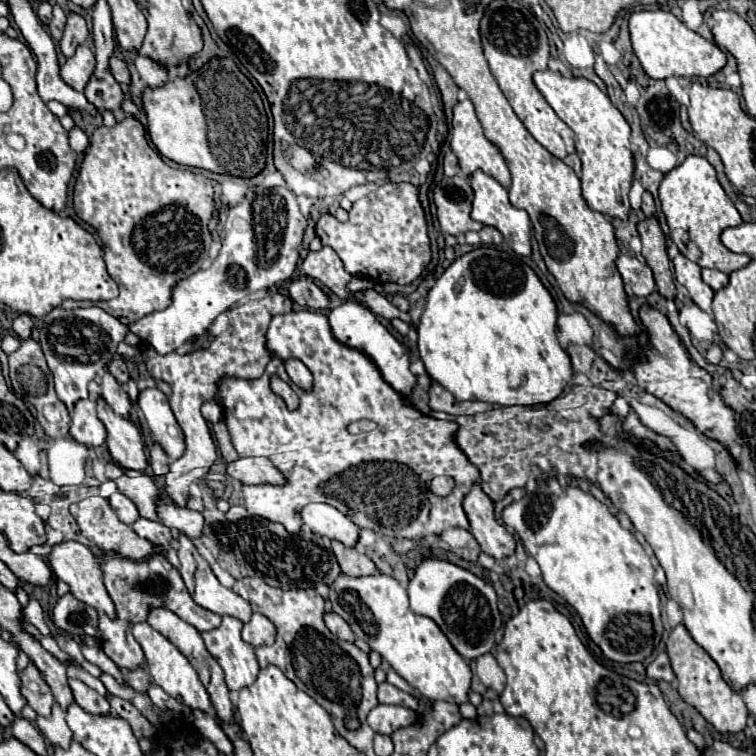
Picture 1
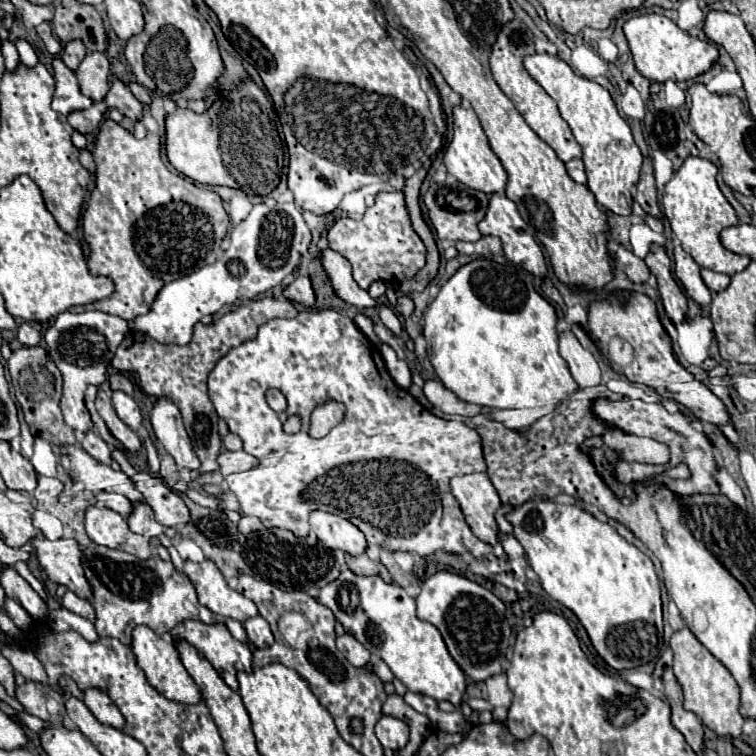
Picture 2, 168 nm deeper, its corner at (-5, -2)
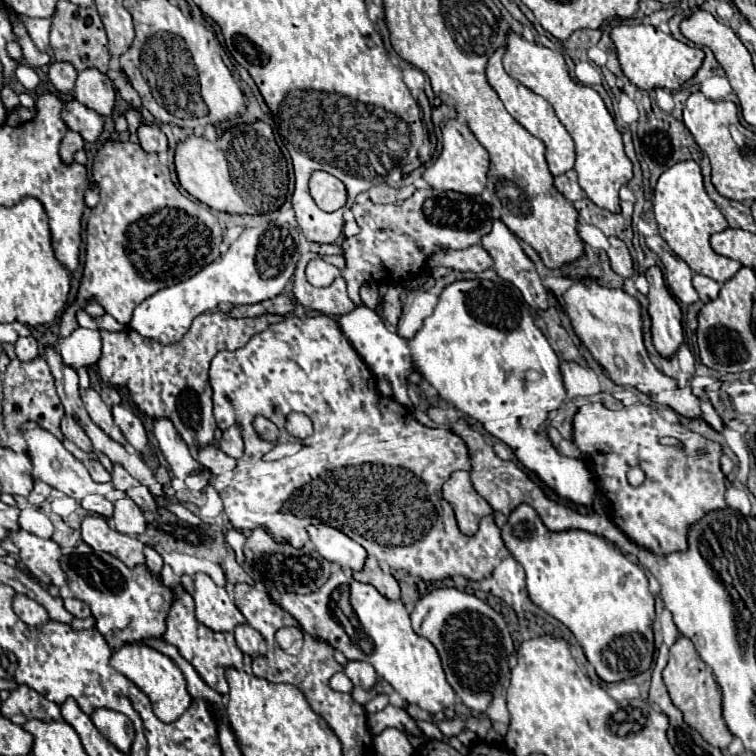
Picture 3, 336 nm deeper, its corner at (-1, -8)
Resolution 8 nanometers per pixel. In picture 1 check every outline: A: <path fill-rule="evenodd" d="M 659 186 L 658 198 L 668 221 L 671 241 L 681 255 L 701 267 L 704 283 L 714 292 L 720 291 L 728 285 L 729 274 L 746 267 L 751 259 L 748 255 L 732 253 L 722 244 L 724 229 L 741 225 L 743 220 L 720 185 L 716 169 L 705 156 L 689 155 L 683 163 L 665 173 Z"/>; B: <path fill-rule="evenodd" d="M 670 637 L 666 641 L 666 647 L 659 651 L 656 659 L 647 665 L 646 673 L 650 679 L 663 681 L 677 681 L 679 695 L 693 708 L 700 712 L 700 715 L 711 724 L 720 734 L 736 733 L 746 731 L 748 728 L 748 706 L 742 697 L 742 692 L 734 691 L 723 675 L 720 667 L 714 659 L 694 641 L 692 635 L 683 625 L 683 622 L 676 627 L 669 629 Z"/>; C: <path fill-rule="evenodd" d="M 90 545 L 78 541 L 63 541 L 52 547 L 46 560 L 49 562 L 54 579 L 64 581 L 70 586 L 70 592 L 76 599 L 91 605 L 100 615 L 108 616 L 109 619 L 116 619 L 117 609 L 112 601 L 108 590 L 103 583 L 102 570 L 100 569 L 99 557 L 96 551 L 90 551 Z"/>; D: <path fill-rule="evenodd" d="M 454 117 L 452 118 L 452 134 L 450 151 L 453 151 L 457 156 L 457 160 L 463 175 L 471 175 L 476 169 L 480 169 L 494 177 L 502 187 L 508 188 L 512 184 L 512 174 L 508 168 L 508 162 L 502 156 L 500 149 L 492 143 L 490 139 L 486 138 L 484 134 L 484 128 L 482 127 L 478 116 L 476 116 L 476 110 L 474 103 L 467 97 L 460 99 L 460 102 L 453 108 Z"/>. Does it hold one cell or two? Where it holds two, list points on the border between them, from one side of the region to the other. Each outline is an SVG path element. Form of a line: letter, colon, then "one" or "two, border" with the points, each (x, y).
A: two, border (701, 268), (717, 268), (728, 274)
B: two, border (663, 649), (667, 654), (677, 681)
C: one
D: one

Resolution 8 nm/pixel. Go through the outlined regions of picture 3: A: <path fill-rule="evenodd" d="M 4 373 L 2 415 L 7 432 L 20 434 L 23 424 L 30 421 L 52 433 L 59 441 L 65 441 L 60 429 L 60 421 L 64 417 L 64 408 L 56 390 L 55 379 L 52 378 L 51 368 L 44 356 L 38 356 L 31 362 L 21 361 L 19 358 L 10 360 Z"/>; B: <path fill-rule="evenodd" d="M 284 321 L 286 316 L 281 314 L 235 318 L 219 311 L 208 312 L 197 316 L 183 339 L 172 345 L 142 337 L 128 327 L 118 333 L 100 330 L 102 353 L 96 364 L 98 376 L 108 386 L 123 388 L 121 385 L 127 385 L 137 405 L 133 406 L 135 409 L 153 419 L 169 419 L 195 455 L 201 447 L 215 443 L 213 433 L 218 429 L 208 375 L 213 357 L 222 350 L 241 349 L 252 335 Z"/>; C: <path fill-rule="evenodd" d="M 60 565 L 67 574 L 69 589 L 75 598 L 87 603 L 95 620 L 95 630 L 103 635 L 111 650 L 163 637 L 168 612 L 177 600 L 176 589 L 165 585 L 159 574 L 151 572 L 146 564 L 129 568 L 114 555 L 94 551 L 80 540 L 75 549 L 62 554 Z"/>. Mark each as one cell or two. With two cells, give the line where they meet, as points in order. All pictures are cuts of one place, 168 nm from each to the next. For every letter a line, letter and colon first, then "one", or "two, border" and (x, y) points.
A: one
B: one
C: one

